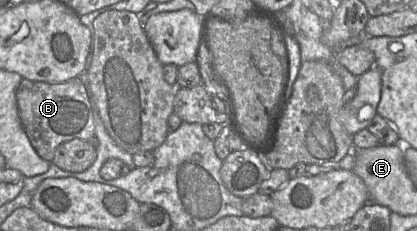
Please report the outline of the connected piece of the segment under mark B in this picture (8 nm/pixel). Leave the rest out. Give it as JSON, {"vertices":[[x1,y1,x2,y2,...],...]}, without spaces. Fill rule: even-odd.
{"vertices":[[79,77,62,83,46,83,23,78,16,90,21,124,37,154,51,162,56,148,72,139,92,140,93,106,88,89]]}

